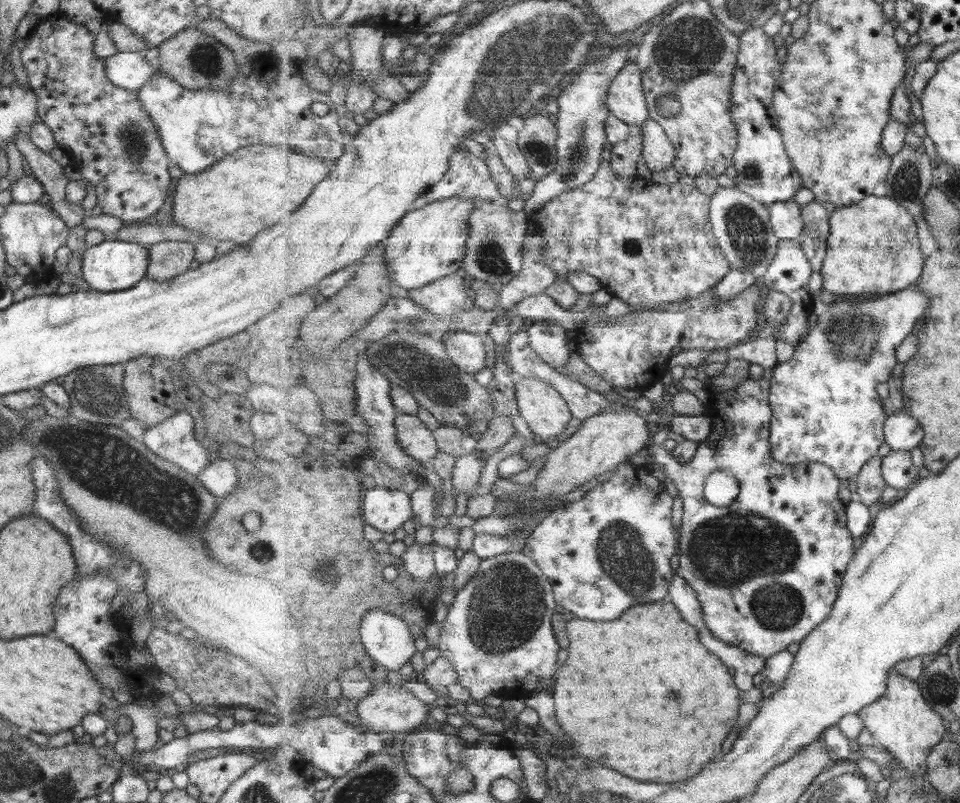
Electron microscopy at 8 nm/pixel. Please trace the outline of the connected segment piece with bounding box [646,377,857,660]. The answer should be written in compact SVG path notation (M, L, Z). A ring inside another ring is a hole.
M764 377L760 379L747 379L740 387L736 388L736 392L725 394L721 388L717 388L713 382L707 382L708 389L711 393L711 402L707 406L705 414L712 420L713 432L701 443L698 443L698 449L693 457L693 460L688 463L679 462L673 455L672 451L668 451L661 444L649 444L647 453L649 458L657 464L661 464L662 472L669 480L672 480L680 498L682 499L683 515L680 524L680 539L678 548L679 566L677 574L687 580L697 592L698 600L701 602L705 624L713 634L713 636L731 644L738 646L749 654L763 656L766 660L787 650L787 646L793 643L801 644L806 641L807 636L819 628L827 618L831 618L831 614L835 610L835 602L839 600L839 591L842 589L843 579L846 576L848 566L854 560L855 544L853 544L853 535L848 527L846 506L839 500L839 488L841 488L841 479L835 474L835 471L825 464L819 462L803 462L798 465L783 464L775 460L772 453L770 443L771 436L771 419L774 417L774 411L770 405L770 380ZM715 471L723 471L727 474L733 474L739 480L741 487L739 496L736 498L735 504L726 507L715 506L711 504L704 495L704 488L707 482L707 477Z

